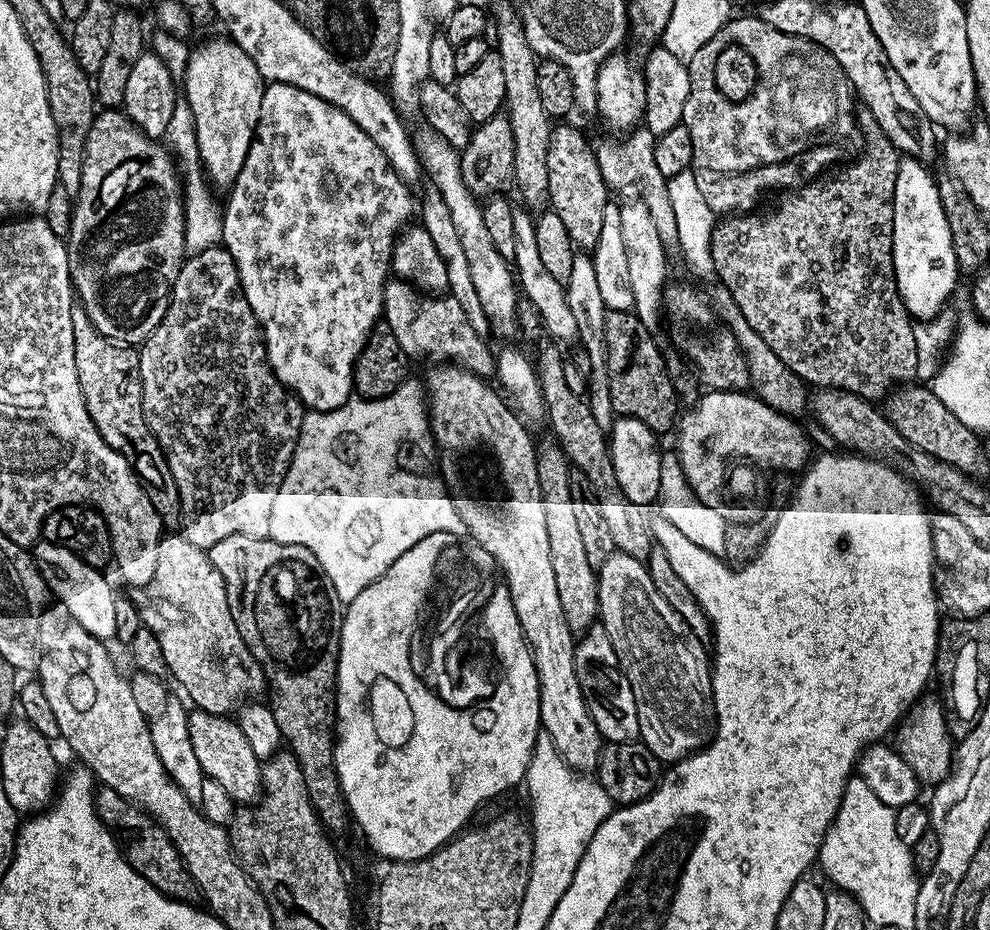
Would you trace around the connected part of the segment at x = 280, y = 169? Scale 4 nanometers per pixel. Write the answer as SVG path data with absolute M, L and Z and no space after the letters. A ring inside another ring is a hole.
M269 83L267 87L265 87L264 93L262 94L262 110L260 111L260 117L256 123L256 132L252 136L252 141L250 142L250 150L246 154L246 162L242 162L242 170L238 174L238 178L232 183L230 191L227 193L227 196L229 195L228 205L225 203L222 208L222 244L236 260L238 274L240 275L240 281L242 282L242 290L246 294L246 302L250 302L250 310L254 310L256 321L260 323L260 331L264 333L264 345L268 351L268 361L274 370L274 374L283 382L285 388L288 389L291 395L300 399L300 403L304 405L305 409L313 412L329 412L330 410L340 408L348 403L350 397L353 395L352 371L356 365L356 359L358 358L358 354L364 349L364 344L368 340L369 334L371 334L372 329L376 327L384 311L384 285L390 276L392 245L396 243L398 237L401 235L402 229L414 216L414 204L412 208L412 196L408 192L411 192L409 185L405 184L402 177L400 177L400 175L398 175L398 173L390 166L386 154L382 154L382 150L378 150L374 138L370 138L370 134L366 134L366 130L359 128L345 112L338 110L330 102L326 102L322 98L318 98L306 90L298 90L298 86Z

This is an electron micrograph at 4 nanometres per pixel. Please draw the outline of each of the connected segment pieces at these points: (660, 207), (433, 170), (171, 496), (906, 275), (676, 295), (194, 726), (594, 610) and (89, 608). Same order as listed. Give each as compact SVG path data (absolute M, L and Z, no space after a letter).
M643 126L633 129L627 136L629 137L622 142L604 140L598 146L595 145L594 154L603 181L611 191L616 192L623 188L626 176L639 178L642 186L640 198L644 202L646 210L650 210L650 219L654 221L654 226L658 229L658 238L662 238L662 242L666 246L675 245L678 238L678 224L674 222L674 208L670 206L667 177L655 165L655 136Z
M425 131L424 138L417 141L417 155L426 174L432 178L432 186L439 192L450 210L450 218L454 218L454 230L458 230L458 238L462 238L462 250L466 253L466 262L470 262L470 278L474 278L474 290L478 290L478 299L482 302L482 310L488 319L488 327L493 333L508 336L517 331L516 301L518 284L514 279L513 269L509 261L498 254L494 241L486 230L484 209L481 203L466 190L466 182L462 182L462 170L457 149L450 147L435 132Z
M73 307L72 321L74 366L78 370L78 386L82 386L82 398L98 434L102 434L110 447L124 455L140 485L144 487L144 493L152 499L153 504L160 506L163 505L163 500L178 501L178 486L174 486L174 474L170 474L170 466L142 410L139 351L135 347L103 336L90 322L82 307Z
M904 156L898 166L898 182L894 182L894 238L892 261L896 289L909 316L917 321L931 320L944 311L956 279L961 279L956 264L950 223L939 198L939 186L925 165L913 156Z
M669 283L664 289L662 308L666 313L666 320L668 316L668 332L672 335L677 350L684 352L685 358L692 363L697 376L695 379L700 379L705 384L705 389L730 392L749 387L748 363L744 352L731 330L716 315L716 309L705 293L703 296L698 289L691 288L688 284Z
M192 710L188 712L188 728L197 769L207 779L220 783L222 790L226 790L226 794L230 794L230 798L237 805L251 805L262 792L262 761L255 756L247 742L243 727L228 716L215 716L209 712Z
M555 442L540 444L536 454L536 469L538 470L538 486L542 494L542 510L546 510L546 534L550 541L550 563L554 570L554 583L558 586L558 599L562 601L562 615L566 617L566 626L574 634L583 634L597 623L600 614L600 603L598 602L598 579L597 569L590 566L590 561L586 558L586 546L581 541L580 531L572 500L570 499L570 465L568 456Z
M39 541L32 550L33 560L45 582L45 587L62 602L61 607L79 622L87 632L105 642L111 641L115 635L115 589L104 578L101 569L91 567L82 562L77 555L65 547L54 546L52 543Z

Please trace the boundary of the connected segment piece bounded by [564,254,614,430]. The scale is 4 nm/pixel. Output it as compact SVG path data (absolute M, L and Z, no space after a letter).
M578 254L574 258L574 270L570 270L570 278L564 285L566 302L570 302L570 310L578 322L578 340L590 356L593 372L590 383L586 388L586 399L590 410L594 414L598 426L608 430L614 419L612 403L610 402L610 386L608 385L608 371L606 370L606 342L604 341L604 319L608 313L602 302L602 293L598 291L598 276L594 274L592 257L588 254Z

